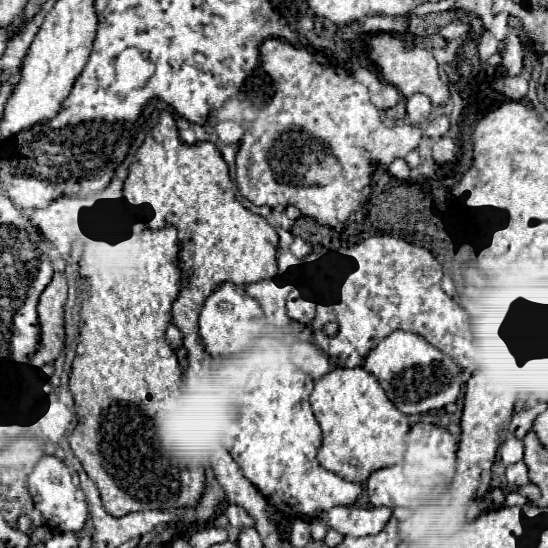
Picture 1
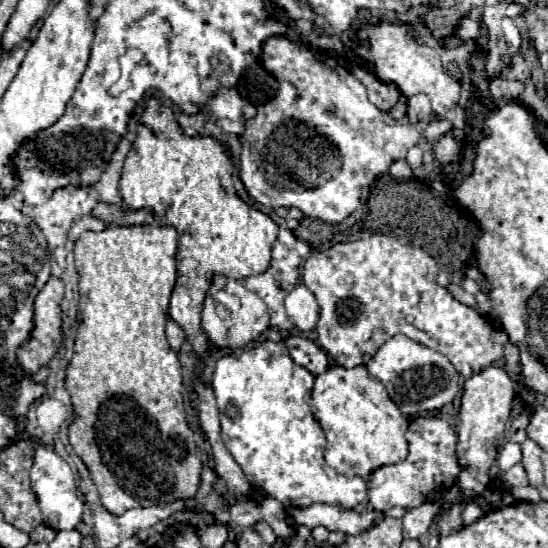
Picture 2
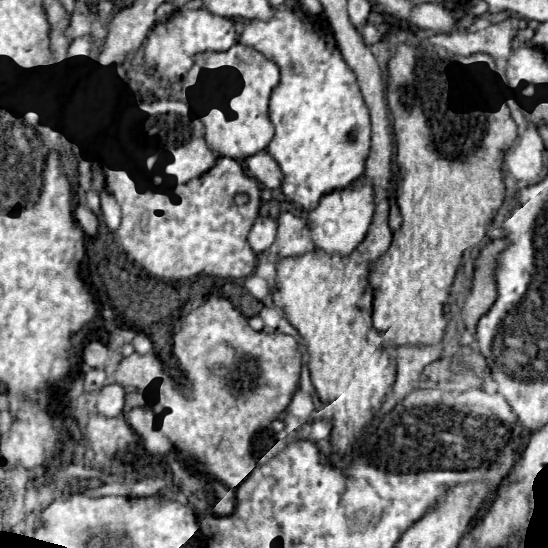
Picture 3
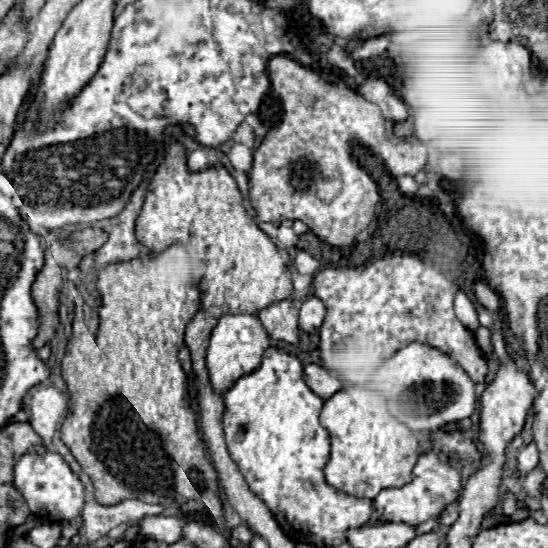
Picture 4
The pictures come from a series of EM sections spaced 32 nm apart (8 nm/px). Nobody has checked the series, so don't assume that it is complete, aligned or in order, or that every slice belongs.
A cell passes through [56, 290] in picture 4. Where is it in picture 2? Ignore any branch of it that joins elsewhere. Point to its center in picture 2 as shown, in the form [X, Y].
[37, 351]

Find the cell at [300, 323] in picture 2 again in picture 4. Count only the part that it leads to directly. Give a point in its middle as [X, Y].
[311, 312]

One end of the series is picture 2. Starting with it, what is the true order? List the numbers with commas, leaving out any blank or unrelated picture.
2, 1, 3, 4

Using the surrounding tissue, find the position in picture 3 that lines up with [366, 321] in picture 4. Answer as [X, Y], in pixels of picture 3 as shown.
[209, 218]

